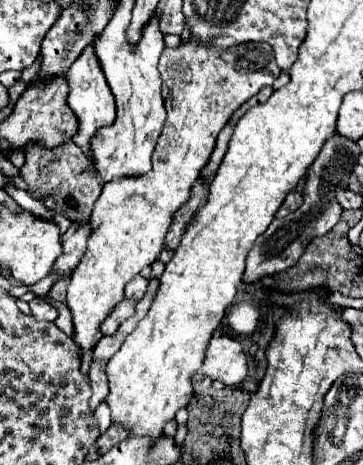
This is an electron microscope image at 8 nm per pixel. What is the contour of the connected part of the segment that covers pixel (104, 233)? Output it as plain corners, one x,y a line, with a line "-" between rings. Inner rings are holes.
190,38
184,46
178,46
174,50
164,48
160,56
160,74
162,80
170,88
170,96
166,98
166,124
162,128
162,136
158,138
154,156
152,156
152,172
146,176
132,176
132,178
116,178
112,182
106,182
102,188
100,198
94,204
90,224
92,224
92,236
88,240
88,250
80,264
72,272
72,282
68,286
68,298
66,304
72,312
74,322
74,342
80,346
80,354
92,350
102,340
102,322
110,316
110,310
118,302
122,302
124,286
142,272
142,268
150,266
160,250
164,248
164,238
172,226
172,218
176,210
188,202
192,194
194,182
200,178
200,170
208,164
210,154
216,144
218,132
226,126
230,116
252,96
256,96
264,86
272,86
274,80
280,76
280,68
274,60
274,52
266,42
246,42
232,50
218,50
204,42
198,42
196,38

